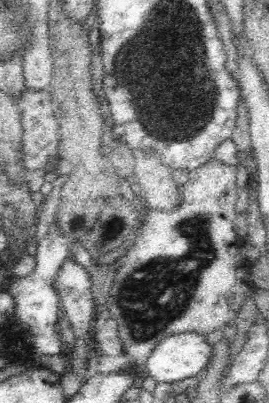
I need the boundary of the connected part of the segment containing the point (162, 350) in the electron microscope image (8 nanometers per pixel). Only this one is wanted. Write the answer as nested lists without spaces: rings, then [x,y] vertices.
[[[183,332],[166,336],[150,352],[146,374],[159,383],[178,382],[198,374],[211,361],[212,352],[206,335]]]

